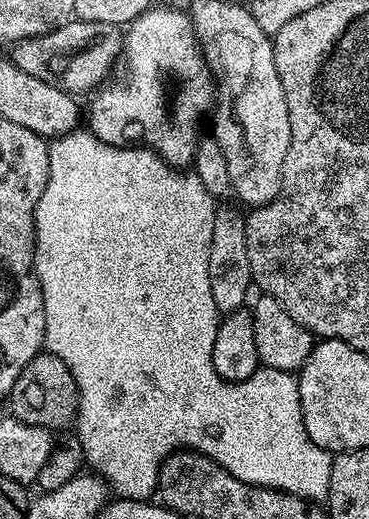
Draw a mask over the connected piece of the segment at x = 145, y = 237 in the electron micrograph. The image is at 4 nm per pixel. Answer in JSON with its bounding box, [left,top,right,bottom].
[33,129,334,501]

